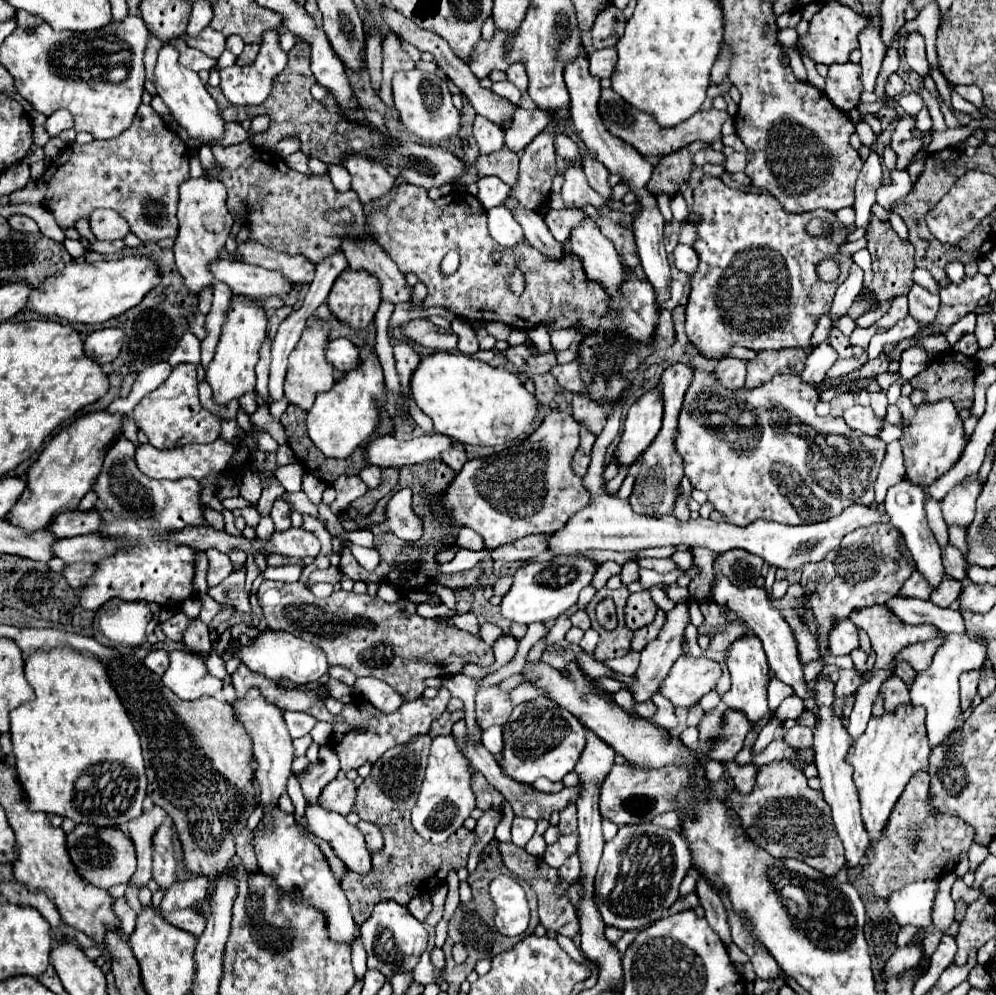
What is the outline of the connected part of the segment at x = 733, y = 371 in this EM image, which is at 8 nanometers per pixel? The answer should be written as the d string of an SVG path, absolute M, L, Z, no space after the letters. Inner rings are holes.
M723 358L713 372L721 384L725 384L725 388L743 388L747 376L747 360Z

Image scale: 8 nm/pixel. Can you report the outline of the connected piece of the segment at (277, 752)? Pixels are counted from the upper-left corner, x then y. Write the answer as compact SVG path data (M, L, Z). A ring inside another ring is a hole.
M251 688L243 698L235 698L231 706L233 706L233 716L245 726L245 730L253 740L253 756L259 762L259 770L255 772L255 778L261 784L261 802L265 804L265 814L269 814L269 810L277 806L279 796L285 792L287 778L293 774L291 772L293 746L289 740L289 732L285 728L283 712L275 704L267 702L267 698L259 692L259 688Z

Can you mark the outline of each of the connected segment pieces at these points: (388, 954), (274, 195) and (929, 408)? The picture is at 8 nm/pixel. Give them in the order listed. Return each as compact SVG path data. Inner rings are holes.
M381 902L373 910L371 918L361 926L361 938L367 950L367 966L379 970L383 976L393 978L397 972L409 972L419 962L427 948L427 930L419 920L409 916L409 910L401 904Z
M245 140L245 142L241 142L241 144L235 144L235 146L213 146L213 158L215 158L215 168L213 170L209 170L209 172L205 172L205 176L209 176L209 178L217 178L217 180L221 180L223 184L225 184L225 188L227 188L227 208L229 208L229 212L233 214L233 216L239 216L239 220L241 220L241 224L243 226L249 226L251 228L251 232L249 232L249 236L247 236L247 240L253 240L253 242L259 242L259 244L263 244L265 248L271 248L271 250L275 250L275 252L285 252L285 254L291 254L291 256L295 256L295 254L301 254L301 256L305 256L305 258L309 258L311 262L319 262L319 260L323 260L325 256L329 256L329 252L335 252L337 248L341 248L341 236L343 234L349 234L349 236L369 236L369 238L373 238L369 232L367 232L367 224L365 224L365 214L363 214L363 208L361 208L361 202L359 202L359 196L353 192L353 190L349 190L349 192L337 192L335 188L333 188L333 184L331 184L331 180L327 178L327 176L305 176L305 174L301 174L301 172L295 172L295 170L291 170L291 168L287 168L287 164L281 160L281 158L275 158L277 154L275 152L267 152L267 150L257 150L257 148L253 148L253 144L251 144L251 140ZM335 208L349 208L353 214L355 214L355 222L353 224L349 224L349 226L341 226L341 224L329 224L327 220L325 220L325 212L329 212L329 210L335 210Z
M900 396L897 406L903 412L903 422L909 422L909 426L903 426L905 432L901 438L907 480L911 480L913 484L931 484L957 462L957 456L961 456L967 444L963 434L963 422L959 420L951 400L941 400L937 404L921 404L919 408L915 408L909 398Z

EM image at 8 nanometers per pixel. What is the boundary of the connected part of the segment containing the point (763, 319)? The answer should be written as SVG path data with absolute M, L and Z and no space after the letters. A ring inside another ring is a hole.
M705 174L693 190L693 212L699 216L695 252L699 266L691 274L691 294L685 306L685 330L689 340L703 350L705 356L717 360L731 346L743 346L749 350L783 350L801 346L809 352L809 336L813 334L817 320L829 312L835 290L847 280L853 264L851 256L841 256L839 248L847 242L847 226L835 218L835 212L813 210L807 214L785 214L781 204L773 196L741 192L725 186L721 178ZM811 218L825 218L833 224L833 234L825 238L811 238L805 226ZM825 258L839 260L840 274L837 284L825 284L819 280L815 266Z

